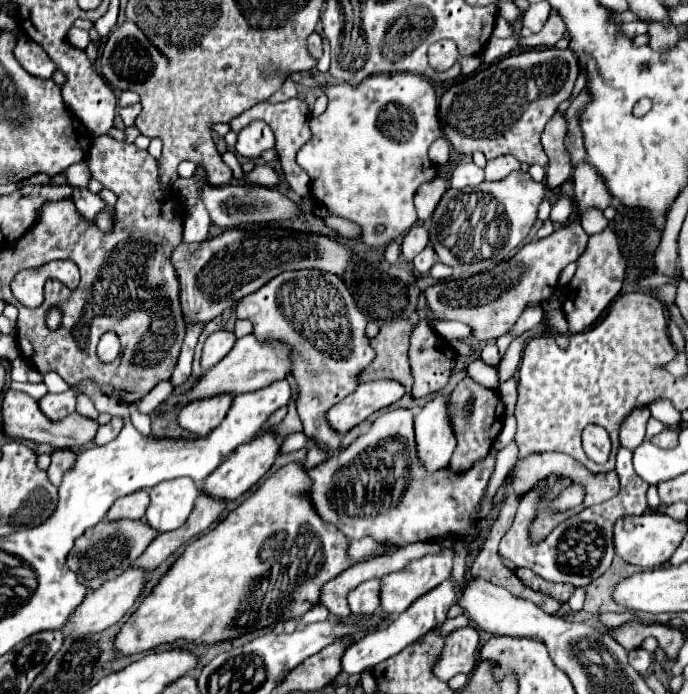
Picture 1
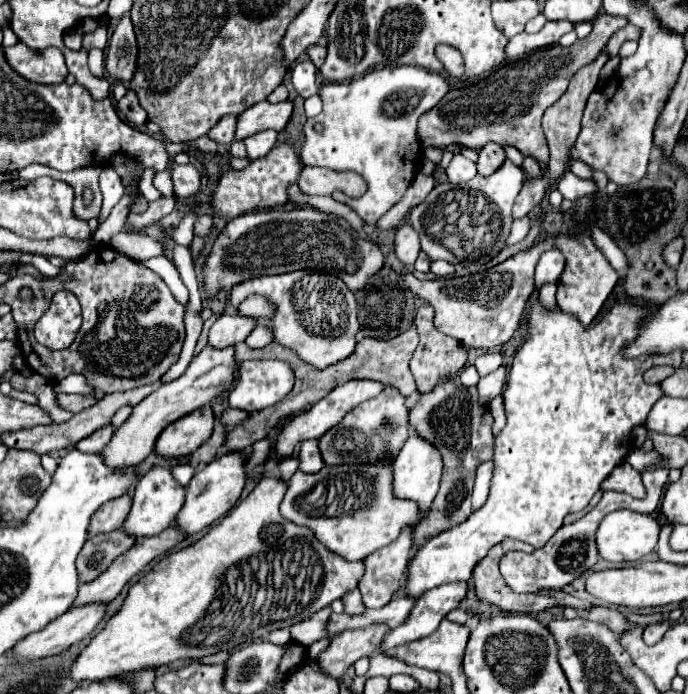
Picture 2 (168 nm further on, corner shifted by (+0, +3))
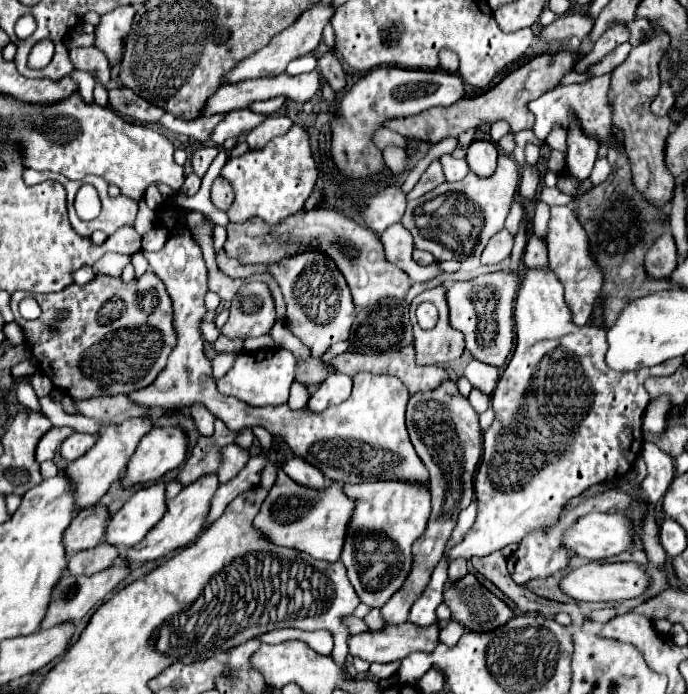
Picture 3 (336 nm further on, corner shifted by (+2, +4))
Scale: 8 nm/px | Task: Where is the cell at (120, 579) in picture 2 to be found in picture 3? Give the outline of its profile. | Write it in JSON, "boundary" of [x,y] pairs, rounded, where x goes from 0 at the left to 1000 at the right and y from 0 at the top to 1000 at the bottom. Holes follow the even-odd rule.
{"boundary":[[[170,803],[170,808],[156,817],[153,823],[147,826],[138,826],[132,831],[106,831],[106,829],[97,829],[92,831],[80,849],[77,849],[77,860],[74,860],[74,869],[71,869],[71,878],[68,878],[68,886],[60,898],[60,906],[68,906],[68,903],[77,903],[77,901],[86,901],[97,892],[106,892],[106,895],[115,895],[118,889],[124,889],[141,869],[147,869],[153,863],[153,857],[158,857],[185,829],[190,826],[190,814],[185,814],[185,808],[179,808],[179,803]]]}

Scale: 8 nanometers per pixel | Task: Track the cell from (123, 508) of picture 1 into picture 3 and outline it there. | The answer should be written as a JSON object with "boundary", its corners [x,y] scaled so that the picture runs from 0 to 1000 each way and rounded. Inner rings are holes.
{"boundary":[[[141,725],[135,731],[115,736],[115,742],[109,742],[106,754],[97,759],[92,774],[97,800],[138,788],[150,777],[156,751],[158,751],[158,733],[153,728]]]}

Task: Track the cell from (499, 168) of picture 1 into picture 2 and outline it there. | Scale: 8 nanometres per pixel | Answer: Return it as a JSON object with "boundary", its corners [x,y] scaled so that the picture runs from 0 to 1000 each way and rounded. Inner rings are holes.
{"boundary":[[[711,205],[702,213],[696,213],[696,231],[693,231],[693,242],[699,254],[714,254],[728,236],[734,233],[734,219],[725,207]]]}

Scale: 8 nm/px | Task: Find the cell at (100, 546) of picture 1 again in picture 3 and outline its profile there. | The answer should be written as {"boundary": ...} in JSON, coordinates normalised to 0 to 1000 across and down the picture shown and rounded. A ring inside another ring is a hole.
{"boundary":[[[144,782],[135,791],[124,791],[115,794],[109,800],[100,803],[100,826],[103,829],[138,829],[150,820],[156,820],[167,803],[173,800],[173,791],[167,791],[167,785],[156,785],[156,782]]]}

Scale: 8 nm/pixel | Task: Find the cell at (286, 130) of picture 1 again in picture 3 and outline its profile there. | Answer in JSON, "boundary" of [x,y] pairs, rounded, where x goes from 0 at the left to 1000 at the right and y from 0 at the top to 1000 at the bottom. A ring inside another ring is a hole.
{"boundary":[[[362,157],[333,160],[333,163],[327,166],[327,171],[313,183],[313,189],[310,189],[310,195],[307,195],[307,203],[315,206],[315,209],[324,209],[330,200],[356,195],[356,192],[362,192],[365,186],[376,183],[385,171],[388,171],[388,166],[376,166],[376,163],[368,163],[368,160],[362,160]]]}

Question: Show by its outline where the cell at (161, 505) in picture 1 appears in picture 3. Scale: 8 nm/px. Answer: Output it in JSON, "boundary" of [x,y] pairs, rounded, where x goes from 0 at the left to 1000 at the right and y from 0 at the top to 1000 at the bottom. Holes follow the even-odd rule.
{"boundary":[[[237,693],[202,705],[161,745],[156,756],[156,782],[173,791],[196,788],[231,754],[240,736],[243,736],[243,719]]]}

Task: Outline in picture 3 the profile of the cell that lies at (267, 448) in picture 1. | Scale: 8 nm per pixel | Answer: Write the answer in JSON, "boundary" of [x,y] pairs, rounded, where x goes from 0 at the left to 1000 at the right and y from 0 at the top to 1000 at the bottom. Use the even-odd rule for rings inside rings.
{"boundary":[[[315,684],[289,687],[289,693],[266,702],[263,710],[254,719],[243,722],[243,739],[237,742],[231,756],[225,756],[225,762],[219,762],[219,768],[214,768],[214,774],[202,785],[179,794],[176,800],[182,805],[188,805],[188,811],[211,811],[211,808],[222,808],[222,805],[240,803],[240,800],[246,800],[254,791],[278,785],[289,774],[289,768],[298,762],[301,739],[307,733],[307,716],[313,713],[315,702],[318,702]]]}

